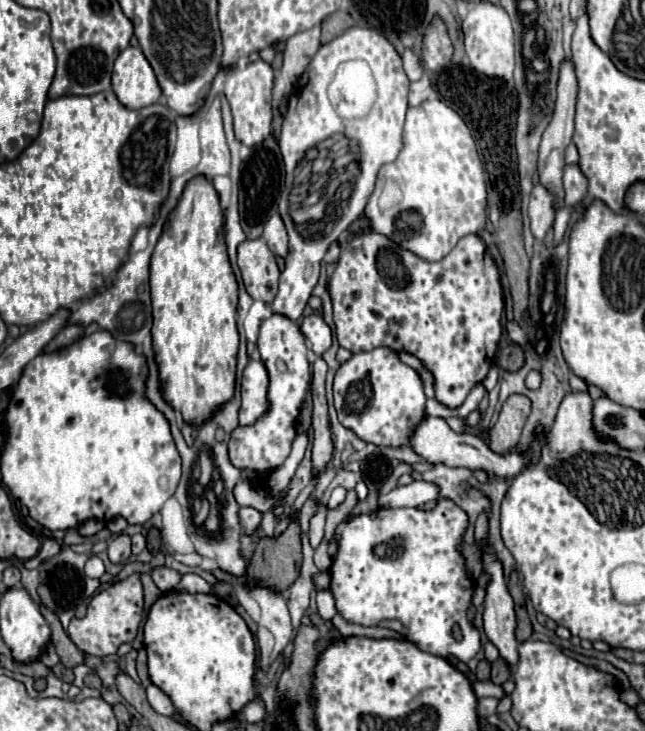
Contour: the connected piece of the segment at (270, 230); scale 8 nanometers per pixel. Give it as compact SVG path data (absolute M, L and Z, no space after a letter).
M273 215L265 223L263 239L267 241L267 245L269 245L273 255L277 255L277 257L285 257L287 255L287 231L285 231L285 225L279 219L279 215Z

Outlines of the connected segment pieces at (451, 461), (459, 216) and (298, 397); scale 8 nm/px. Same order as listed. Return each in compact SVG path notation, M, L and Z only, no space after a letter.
M423 417L413 433L409 435L409 447L423 457L425 461L437 465L449 465L449 467L467 467L467 469L485 469L487 473L495 473L499 477L505 477L507 481L511 481L515 475L519 475L519 471L525 469L525 465L533 463L535 459L539 459L539 451L543 447L543 439L539 439L539 443L535 443L535 447L531 447L531 455L515 455L515 451L505 453L505 455L497 455L493 453L485 441L481 441L477 435L459 435L453 429L449 429L449 425L443 419L437 417Z
M435 99L435 101L423 101L421 105L417 107L409 107L407 109L407 119L405 119L405 131L403 131L403 149L399 153L399 157L393 161L393 163L387 163L379 169L377 173L377 183L375 183L375 189L365 205L365 217L369 219L371 223L371 231L375 233L381 233L385 237L389 237L393 243L397 243L401 249L407 249L411 253L415 253L417 257L425 259L425 261L441 261L455 245L461 237L469 235L469 233L479 233L481 229L487 227L487 187L485 187L485 173L483 173L483 165L481 165L481 159L479 159L479 153L477 153L477 147L475 147L475 141L473 141L473 135L469 131L469 127L465 125L465 121L461 119L461 115L451 109L449 105L445 105L443 101Z
M271 315L269 319L263 321L257 347L269 373L269 391L267 391L269 409L253 425L247 427L237 425L231 431L229 461L239 471L253 471L257 479L267 479L287 459L291 451L291 441L297 435L299 407L305 399L311 381L311 365L307 359L309 349L305 345L305 337L301 335L299 327L283 315Z

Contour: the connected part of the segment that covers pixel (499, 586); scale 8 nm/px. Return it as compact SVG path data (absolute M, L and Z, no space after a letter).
M493 551L483 553L483 569L491 575L491 583L487 587L487 597L485 597L485 613L483 613L485 633L489 641L499 649L501 659L505 659L505 663L513 669L519 663L513 599L507 591L501 563Z

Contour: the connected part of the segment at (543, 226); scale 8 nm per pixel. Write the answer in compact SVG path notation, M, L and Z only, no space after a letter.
M535 185L529 203L529 221L531 221L531 233L537 241L545 239L547 231L555 221L555 209L551 207L551 203L553 203L551 193L543 185Z

